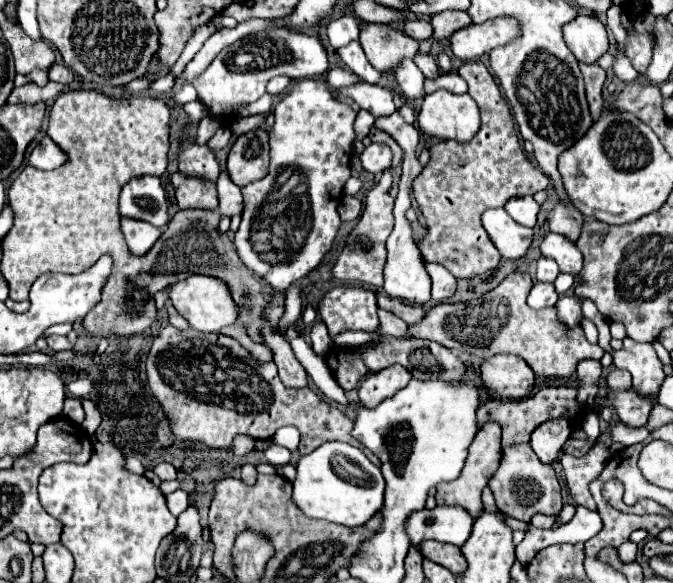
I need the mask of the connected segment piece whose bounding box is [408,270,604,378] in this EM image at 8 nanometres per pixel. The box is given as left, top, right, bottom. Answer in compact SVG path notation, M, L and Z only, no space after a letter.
M512 272L494 290L478 300L458 302L458 304L436 304L426 316L412 324L408 338L424 338L446 346L448 350L460 350L470 354L484 354L486 358L496 354L516 354L522 356L528 366L542 378L570 378L576 372L580 360L600 360L604 350L590 344L584 336L582 326L566 328L558 316L556 308L532 310L526 304L526 296L532 288L532 278L528 272Z

